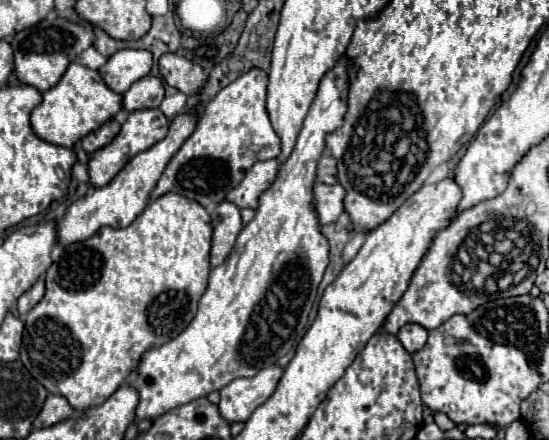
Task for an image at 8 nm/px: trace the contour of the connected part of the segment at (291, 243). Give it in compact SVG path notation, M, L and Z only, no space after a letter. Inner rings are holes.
M342 55L338 63L322 77L316 97L296 139L294 151L284 163L280 163L276 179L260 195L254 219L248 225L244 225L226 261L210 271L208 289L200 297L198 313L192 319L192 323L178 337L170 339L162 347L144 353L136 369L136 377L130 381L130 385L136 387L140 393L136 421L154 421L162 413L178 405L190 403L198 397L206 397L210 391L222 389L236 377L254 377L258 369L270 367L282 355L286 355L288 349L294 345L296 337L302 335L302 331L306 331L306 321L316 299L318 283L322 281L322 275L328 267L328 241L320 233L320 223L314 209L316 165L326 147L326 135L330 135L344 123L344 113L348 105L346 91L350 85L350 67L352 61L346 55Z

